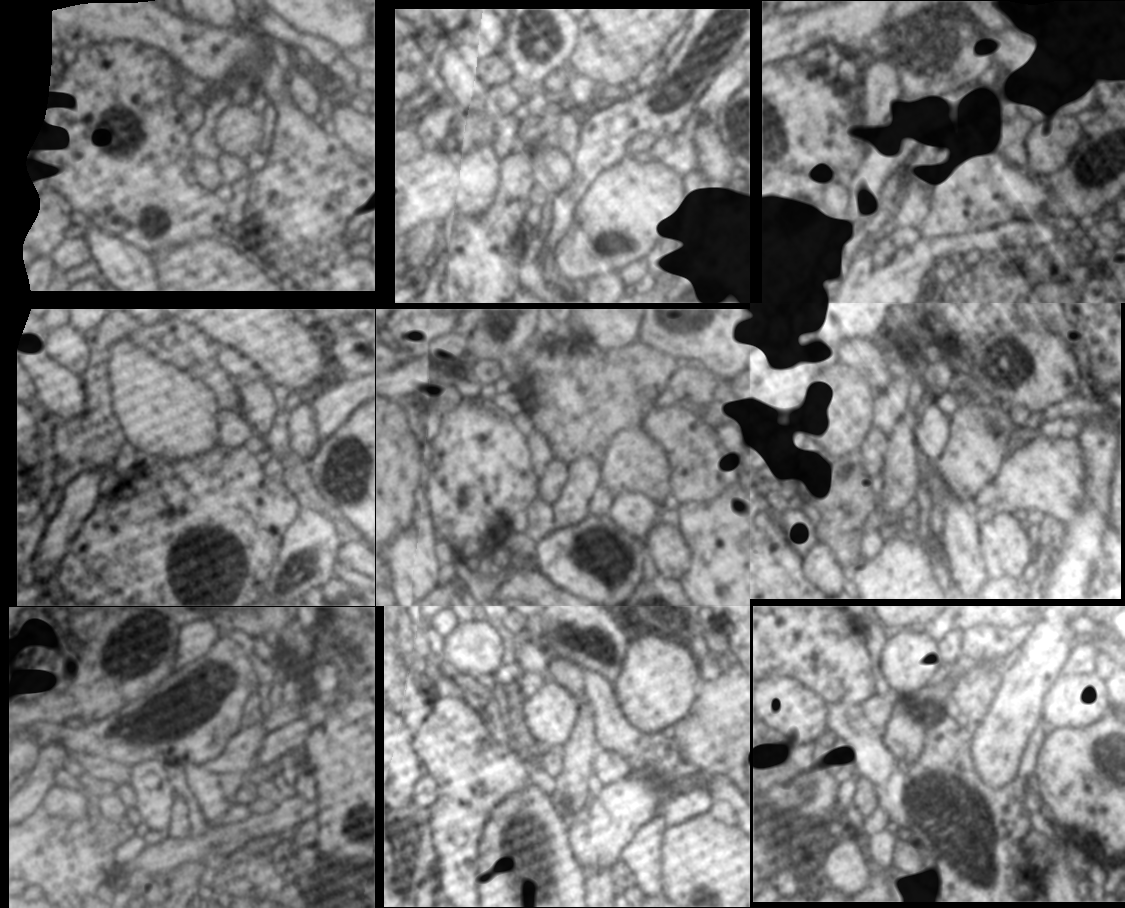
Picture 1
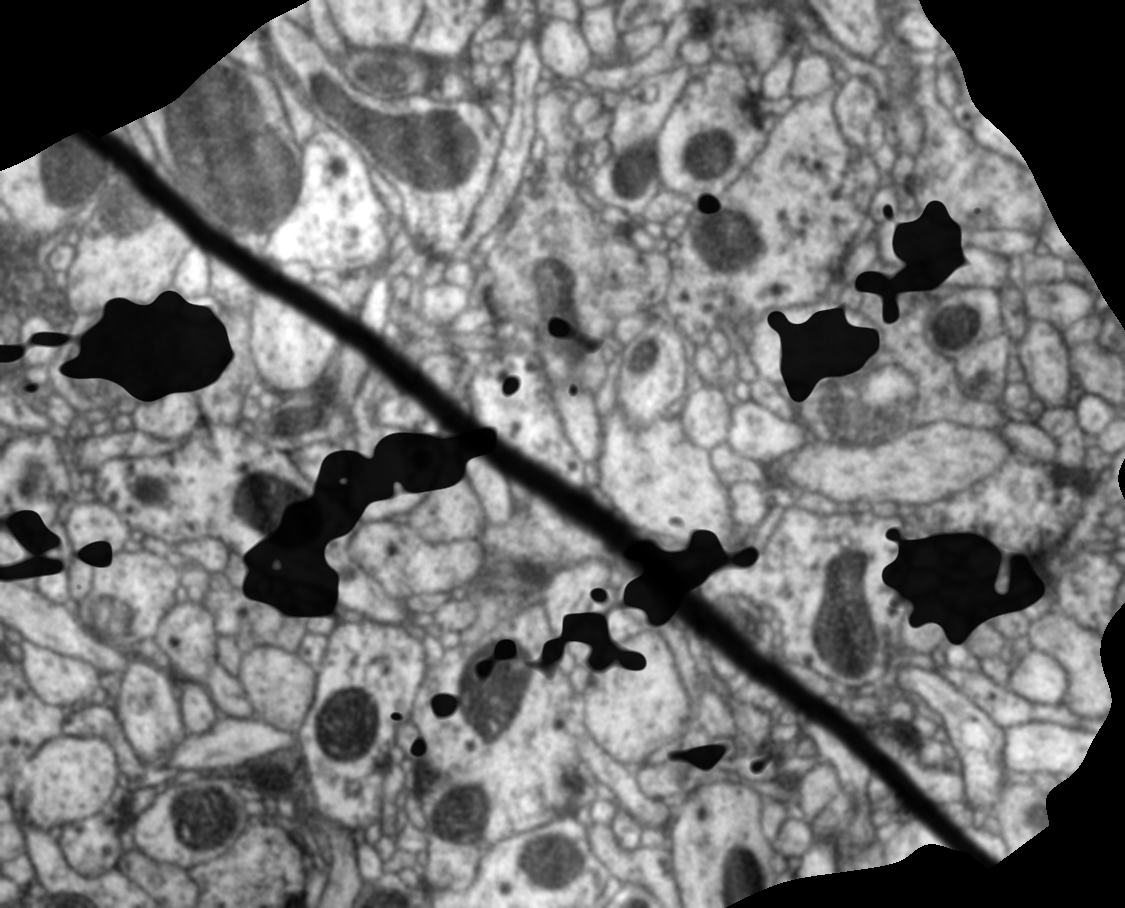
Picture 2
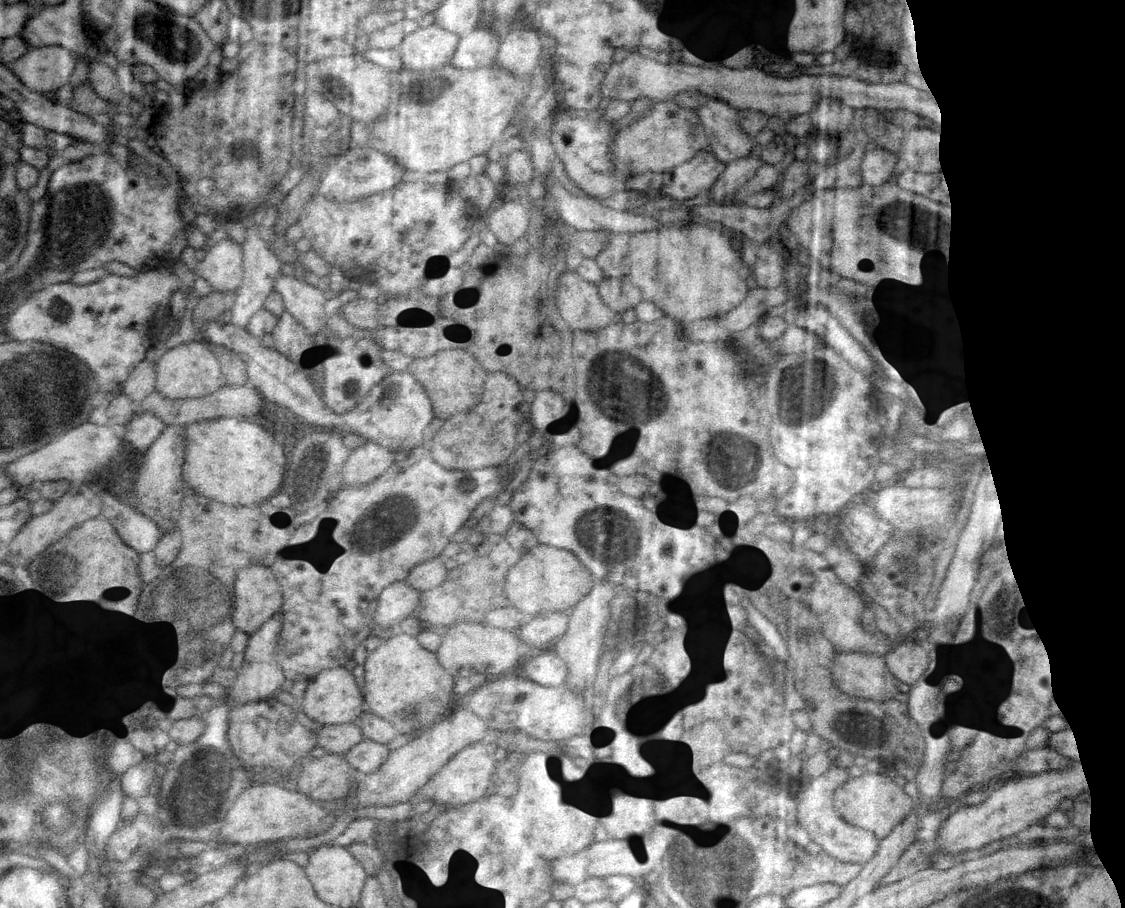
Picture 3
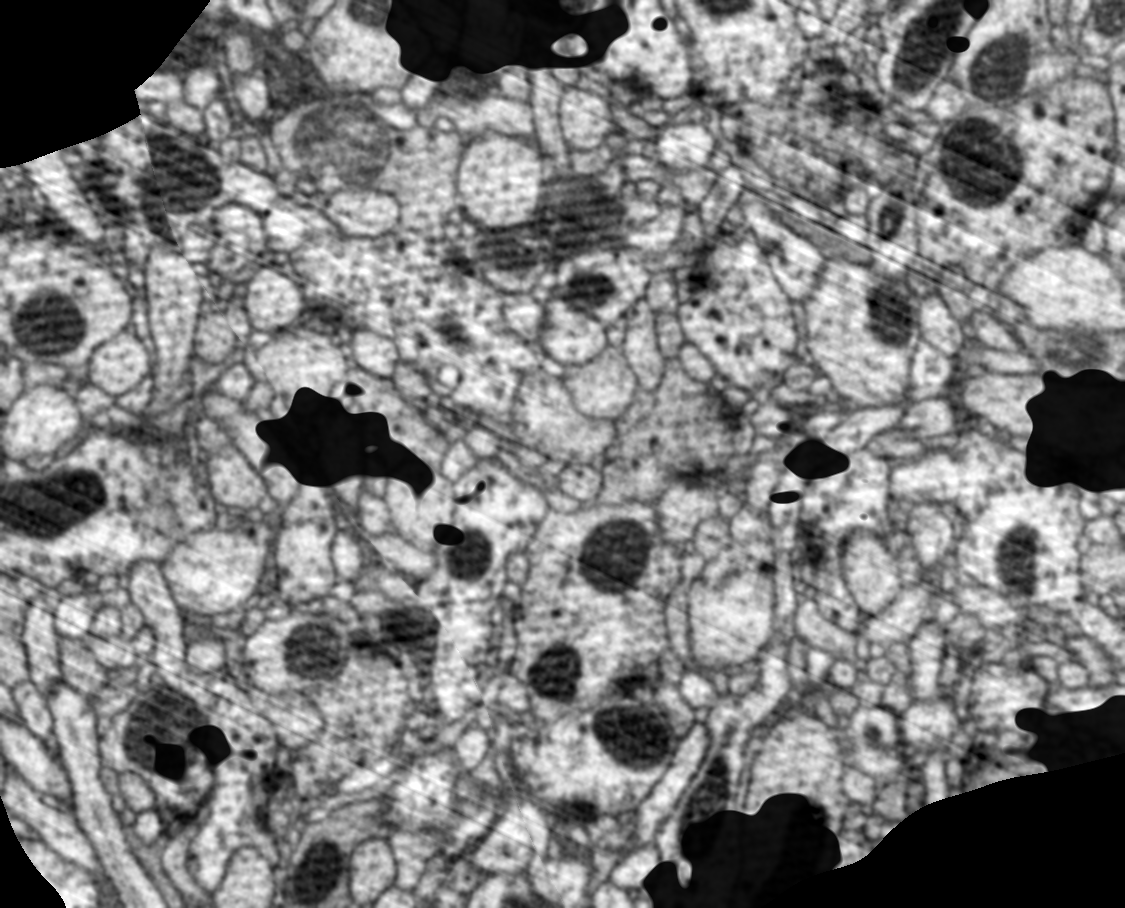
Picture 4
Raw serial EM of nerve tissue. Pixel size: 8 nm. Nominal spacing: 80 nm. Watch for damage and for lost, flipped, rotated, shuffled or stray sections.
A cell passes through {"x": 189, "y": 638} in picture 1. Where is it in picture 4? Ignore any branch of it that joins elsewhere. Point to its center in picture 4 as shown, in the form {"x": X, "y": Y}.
{"x": 945, "y": 103}

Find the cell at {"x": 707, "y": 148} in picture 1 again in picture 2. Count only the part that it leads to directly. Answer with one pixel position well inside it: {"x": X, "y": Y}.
{"x": 651, "y": 867}

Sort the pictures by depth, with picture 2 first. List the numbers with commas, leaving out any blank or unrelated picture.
2, 3, 4, 1

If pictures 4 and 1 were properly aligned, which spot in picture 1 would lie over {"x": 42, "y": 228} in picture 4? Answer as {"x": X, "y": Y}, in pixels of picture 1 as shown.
{"x": 1094, "y": 859}

